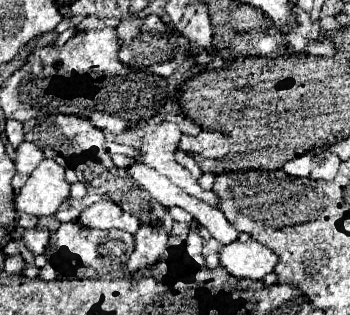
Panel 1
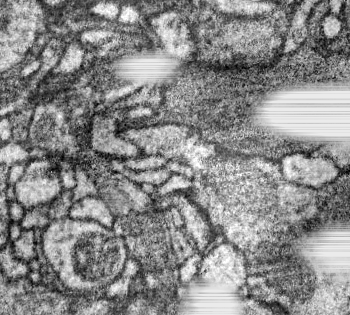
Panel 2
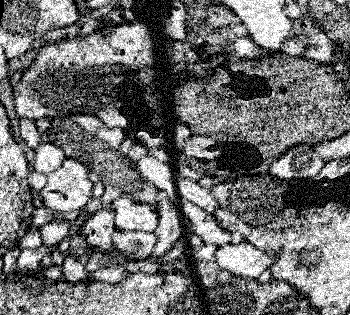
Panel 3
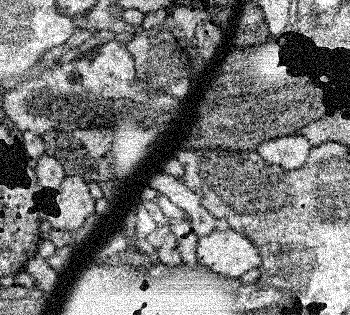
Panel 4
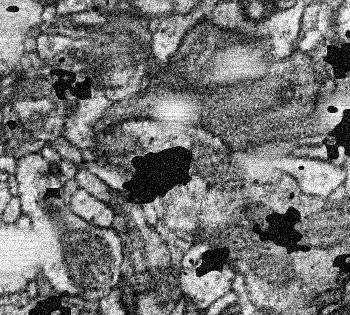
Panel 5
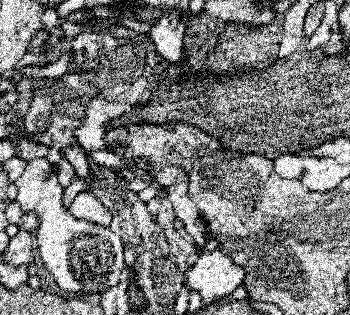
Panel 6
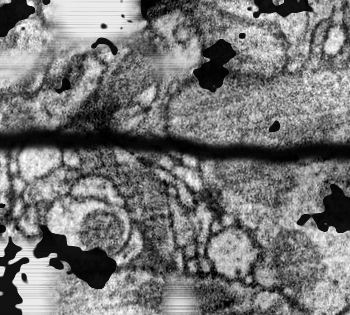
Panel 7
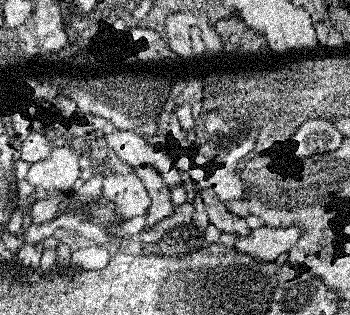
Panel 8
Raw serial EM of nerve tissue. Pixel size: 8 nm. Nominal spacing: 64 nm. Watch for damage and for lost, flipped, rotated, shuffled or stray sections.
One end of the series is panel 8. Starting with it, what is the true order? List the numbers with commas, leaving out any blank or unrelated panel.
8, 3, 1, 4, 7, 2, 6, 5

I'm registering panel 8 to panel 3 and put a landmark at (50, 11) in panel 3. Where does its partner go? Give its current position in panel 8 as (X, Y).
(38, 45)

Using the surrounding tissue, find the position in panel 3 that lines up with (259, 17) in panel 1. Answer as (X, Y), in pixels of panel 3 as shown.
(234, 19)

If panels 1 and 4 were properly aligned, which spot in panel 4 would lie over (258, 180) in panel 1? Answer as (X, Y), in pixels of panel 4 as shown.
(236, 166)

